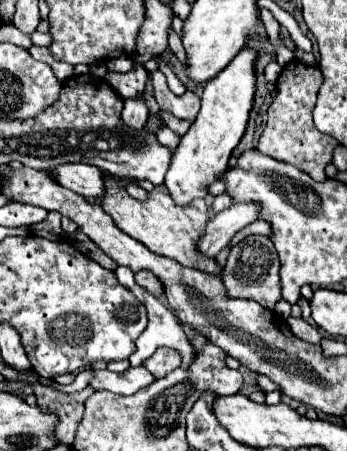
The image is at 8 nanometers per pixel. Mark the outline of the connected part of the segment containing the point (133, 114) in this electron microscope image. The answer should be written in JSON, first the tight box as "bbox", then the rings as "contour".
{"bbox":[123,99,149,129],"contour":[[[125,99],[125,107],[123,107],[123,121],[125,125],[133,127],[133,129],[141,129],[149,117],[147,105],[143,101],[137,99]]]}

